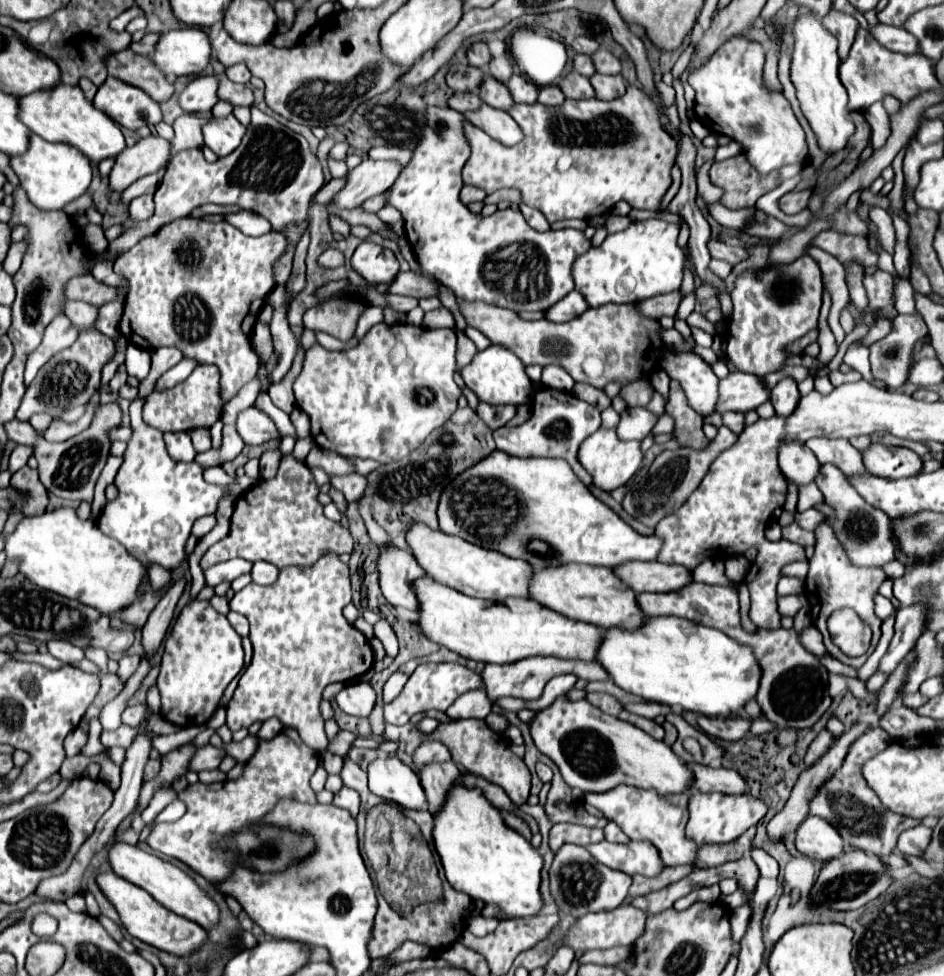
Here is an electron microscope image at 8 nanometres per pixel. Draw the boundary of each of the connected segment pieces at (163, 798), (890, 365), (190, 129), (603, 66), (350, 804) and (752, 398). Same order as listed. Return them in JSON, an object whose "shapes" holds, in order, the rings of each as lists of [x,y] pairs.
{"shapes":[[[[160,791],[160,795],[156,795],[156,799],[152,799],[152,803],[144,809],[142,821],[144,821],[146,825],[150,825],[150,823],[154,821],[154,817],[156,817],[156,815],[158,815],[174,797],[176,797],[174,791]]],[[[918,311],[910,315],[898,313],[892,333],[870,345],[870,363],[874,377],[878,381],[884,381],[888,389],[902,387],[908,379],[912,347],[926,335],[928,327]]],[[[182,115],[174,121],[174,139],[172,139],[172,153],[176,155],[180,149],[186,147],[202,147],[202,135],[200,127],[206,123],[206,119],[200,119],[196,115]]],[[[598,49],[592,55],[592,61],[596,63],[596,71],[604,73],[604,75],[620,75],[622,73],[622,63],[616,55],[612,55],[606,49]]],[[[342,787],[336,795],[334,795],[334,801],[332,801],[336,807],[344,807],[352,813],[352,817],[358,815],[358,809],[360,809],[360,795],[358,791],[352,791],[350,787]]],[[[730,373],[726,379],[720,381],[720,407],[722,411],[750,411],[770,399],[770,389],[766,387],[764,379],[758,375],[744,375],[744,373]]]]}

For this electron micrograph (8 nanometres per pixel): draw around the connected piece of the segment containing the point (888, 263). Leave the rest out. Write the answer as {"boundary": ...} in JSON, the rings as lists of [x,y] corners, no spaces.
{"boundary":[[[878,250],[878,267],[882,270],[891,272],[894,276],[894,289],[896,288],[897,283],[900,280],[900,276],[897,274],[894,264],[893,264],[893,256],[887,253],[884,250]]]}

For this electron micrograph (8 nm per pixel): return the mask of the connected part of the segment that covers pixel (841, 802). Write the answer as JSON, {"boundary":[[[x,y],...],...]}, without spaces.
{"boundary":[[[880,727],[868,729],[864,735],[860,735],[850,745],[844,765],[818,787],[816,795],[810,801],[810,809],[808,809],[808,815],[818,815],[818,817],[824,817],[826,821],[830,821],[844,835],[844,841],[848,845],[854,845],[854,847],[858,847],[870,855],[878,855],[878,857],[890,855],[896,849],[898,835],[904,829],[916,827],[920,823],[918,819],[896,815],[896,813],[890,813],[888,809],[884,809],[884,805],[880,803],[876,793],[864,783],[864,777],[860,775],[864,761],[868,761],[872,755],[880,753],[884,749],[884,745],[888,745],[890,741],[892,741],[890,735]]]}

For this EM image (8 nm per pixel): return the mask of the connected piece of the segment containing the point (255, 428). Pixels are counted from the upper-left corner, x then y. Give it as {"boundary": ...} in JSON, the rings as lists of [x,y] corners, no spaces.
{"boundary":[[[248,407],[238,413],[236,431],[246,445],[260,445],[274,437],[280,437],[274,421],[258,407]]]}

